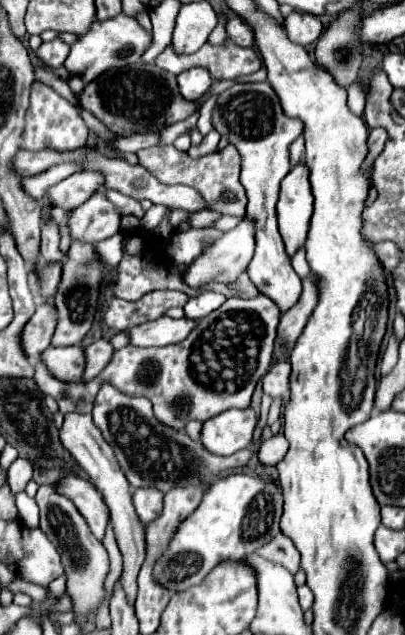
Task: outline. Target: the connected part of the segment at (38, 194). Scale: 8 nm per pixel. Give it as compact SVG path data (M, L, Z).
M59 164L59 166L53 166L51 170L43 172L43 174L37 174L37 176L31 176L31 178L23 178L23 186L25 186L25 192L35 198L35 200L41 200L43 202L43 196L45 196L45 190L57 182L61 182L63 178L67 178L69 174L75 174L79 170L79 166L75 164Z

